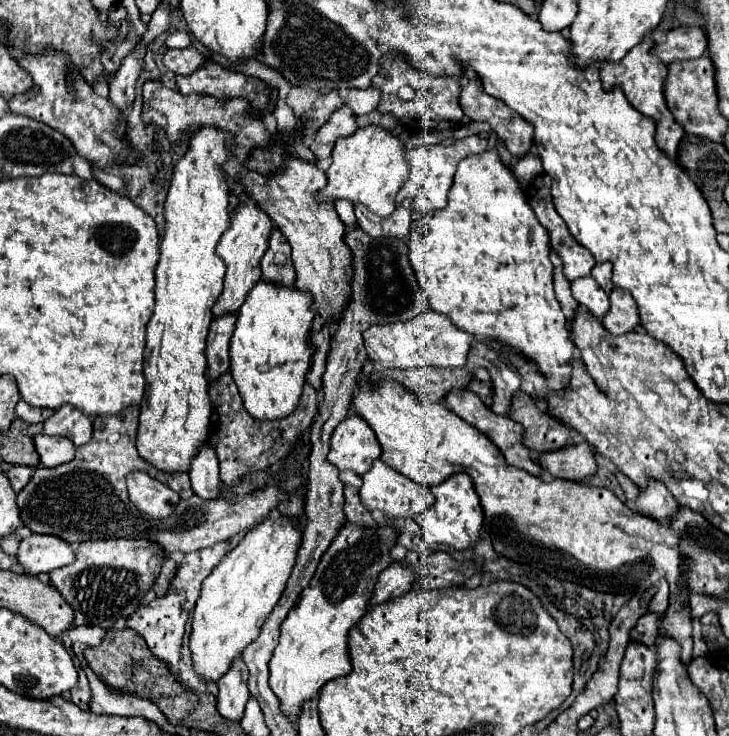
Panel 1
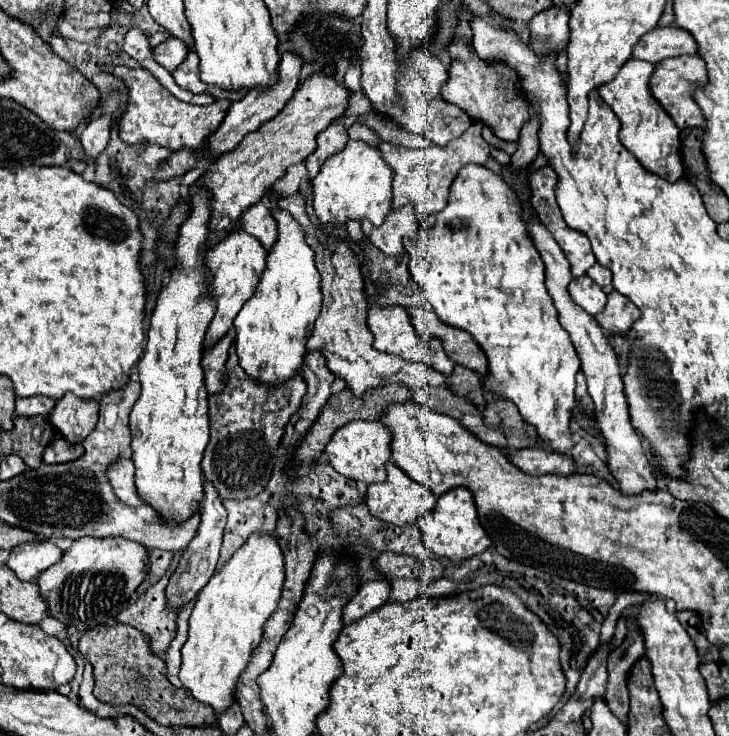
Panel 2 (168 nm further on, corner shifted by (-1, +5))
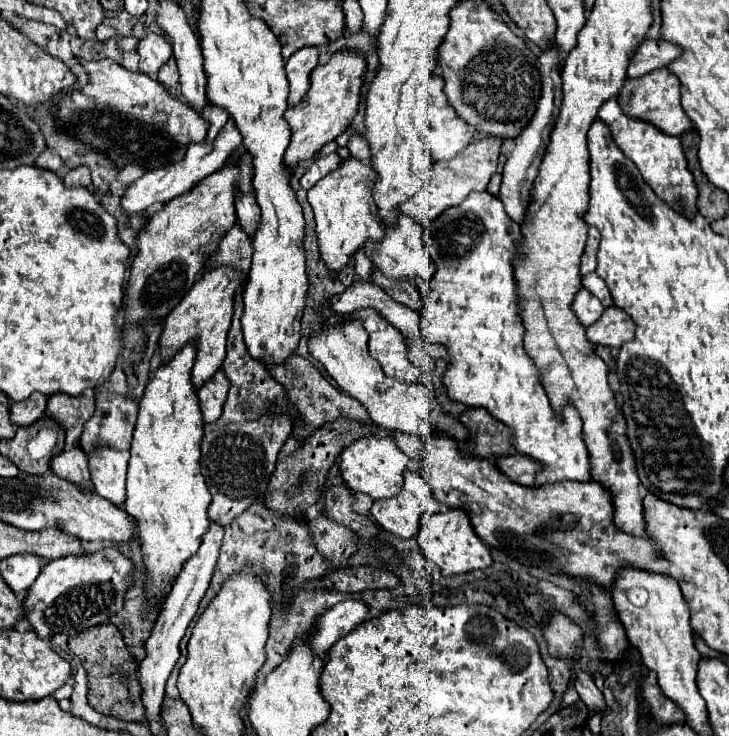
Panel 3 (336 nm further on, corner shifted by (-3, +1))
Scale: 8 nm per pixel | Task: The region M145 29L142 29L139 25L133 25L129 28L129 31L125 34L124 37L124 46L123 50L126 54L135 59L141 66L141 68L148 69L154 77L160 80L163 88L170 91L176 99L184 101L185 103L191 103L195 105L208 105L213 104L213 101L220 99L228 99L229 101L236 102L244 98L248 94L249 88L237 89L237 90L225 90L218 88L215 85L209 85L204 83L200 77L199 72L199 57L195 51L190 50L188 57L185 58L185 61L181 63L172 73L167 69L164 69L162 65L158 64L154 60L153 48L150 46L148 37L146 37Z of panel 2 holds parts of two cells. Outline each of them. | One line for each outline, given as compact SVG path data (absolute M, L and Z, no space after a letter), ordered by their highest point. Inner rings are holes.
M139 25L131 26L124 37L124 52L126 52L129 57L135 59L135 61L140 64L141 68L148 69L154 77L160 80L163 88L170 91L176 99L195 105L206 106L208 104L213 104L215 97L210 97L209 94L190 93L190 91L181 89L176 84L170 72L154 60L153 48L150 46L146 34L145 29L142 29Z
M192 50L189 51L185 61L172 71L171 75L181 89L194 94L209 94L210 97L215 97L215 100L228 99L236 102L244 98L249 92L249 88L225 90L215 85L204 83L200 77L198 54Z

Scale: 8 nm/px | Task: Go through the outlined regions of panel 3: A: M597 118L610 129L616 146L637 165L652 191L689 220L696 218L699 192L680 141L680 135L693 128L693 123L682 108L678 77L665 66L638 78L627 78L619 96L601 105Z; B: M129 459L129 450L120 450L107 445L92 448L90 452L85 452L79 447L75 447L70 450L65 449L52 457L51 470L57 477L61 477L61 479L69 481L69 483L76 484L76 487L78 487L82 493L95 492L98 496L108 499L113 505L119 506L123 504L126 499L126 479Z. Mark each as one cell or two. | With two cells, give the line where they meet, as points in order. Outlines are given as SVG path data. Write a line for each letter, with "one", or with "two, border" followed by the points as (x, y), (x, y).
A: two, border (617, 98), (619, 106), (628, 116), (650, 122), (666, 134), (679, 138)
B: two, border (85, 452), (87, 469), (95, 491)

